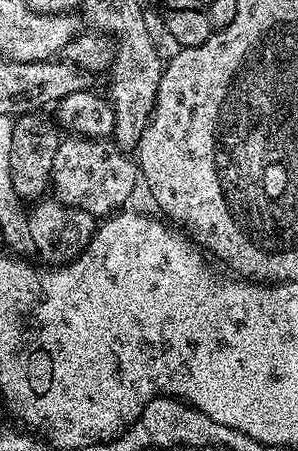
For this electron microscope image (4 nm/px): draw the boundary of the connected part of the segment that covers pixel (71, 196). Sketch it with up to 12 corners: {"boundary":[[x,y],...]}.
{"boundary":[[64,137],[50,191],[97,217],[138,187],[138,163],[108,139]]}

